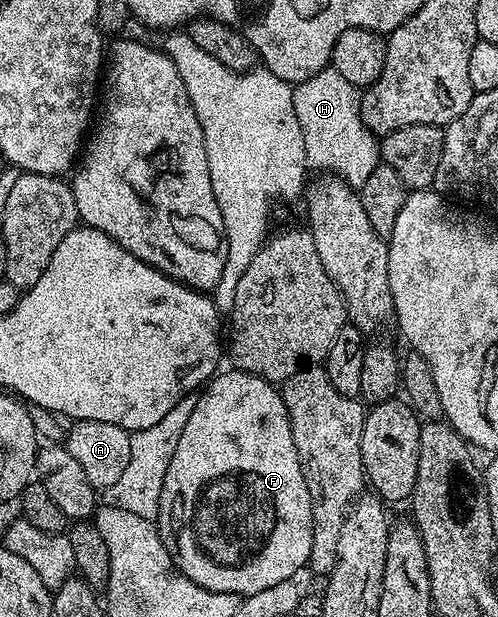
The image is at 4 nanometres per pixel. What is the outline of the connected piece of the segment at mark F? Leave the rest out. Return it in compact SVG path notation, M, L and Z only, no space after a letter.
M235 367L229 370L229 373L217 372L203 386L197 399L197 406L191 412L186 427L183 428L182 437L174 450L169 467L166 468L163 480L158 528L166 551L170 551L172 562L180 568L182 575L186 575L186 579L198 583L198 587L206 587L206 591L237 593L243 599L258 591L266 591L266 587L274 587L274 583L282 583L282 579L294 575L294 571L308 565L312 546L312 500L306 487L306 479L302 475L298 451L294 447L294 435L290 431L290 419L281 390L273 382L253 373L244 373Z

